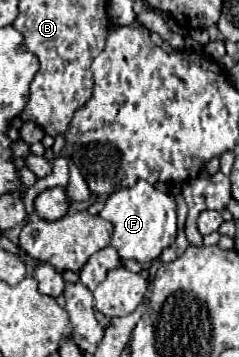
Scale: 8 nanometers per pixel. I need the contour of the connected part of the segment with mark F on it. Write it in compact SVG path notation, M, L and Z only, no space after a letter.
M137 181L137 185L131 189L121 189L111 193L99 215L113 223L111 247L115 247L115 251L123 259L135 259L139 263L147 263L157 259L163 249L175 243L177 235L175 199L167 193L161 193L147 181Z

